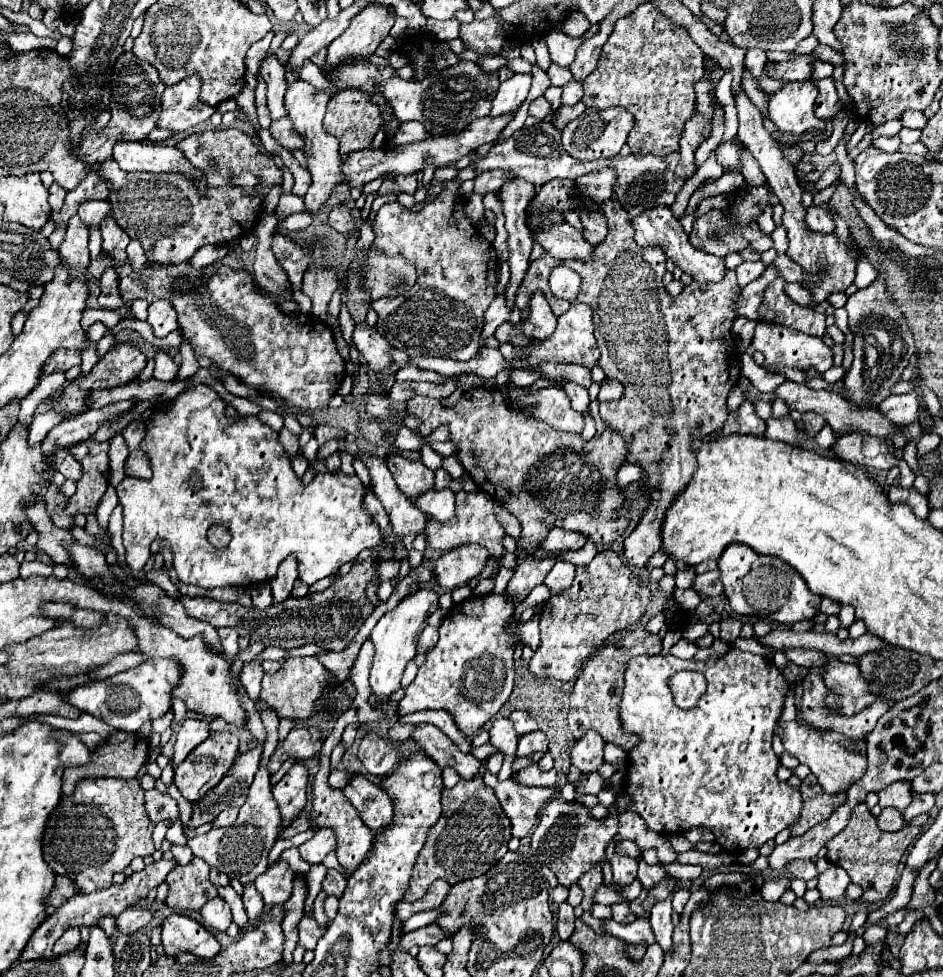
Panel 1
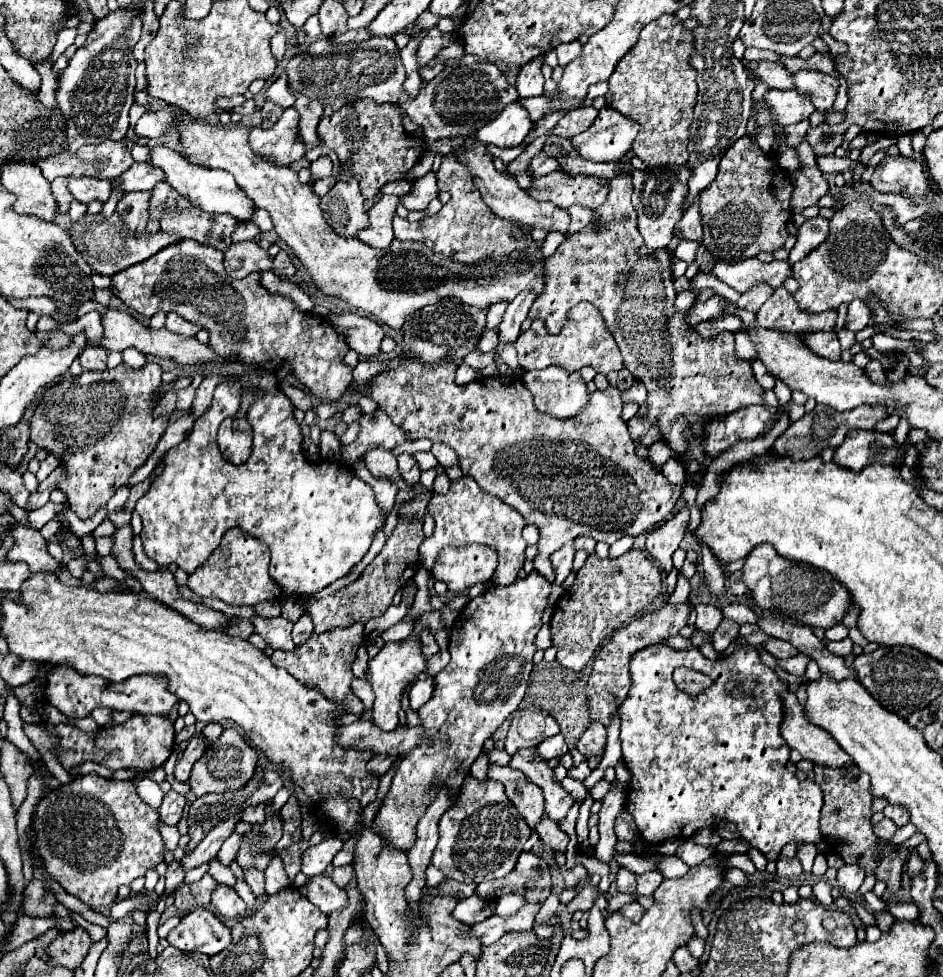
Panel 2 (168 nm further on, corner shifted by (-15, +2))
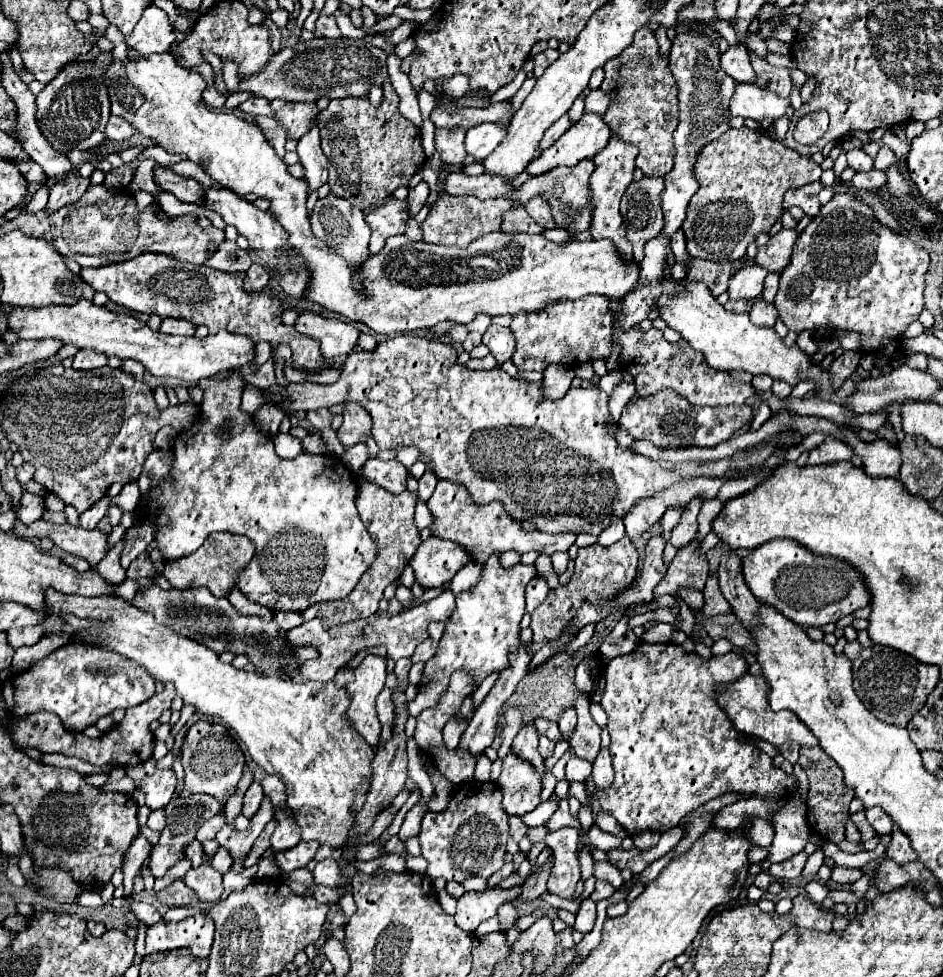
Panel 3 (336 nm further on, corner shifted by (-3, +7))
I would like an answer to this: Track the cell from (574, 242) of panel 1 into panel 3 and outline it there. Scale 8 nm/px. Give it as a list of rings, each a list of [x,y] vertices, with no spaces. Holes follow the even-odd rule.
[[[454,128],[454,130],[436,130],[436,150],[442,158],[444,164],[458,166],[464,170],[464,158],[466,158],[466,148],[464,148],[464,128]]]

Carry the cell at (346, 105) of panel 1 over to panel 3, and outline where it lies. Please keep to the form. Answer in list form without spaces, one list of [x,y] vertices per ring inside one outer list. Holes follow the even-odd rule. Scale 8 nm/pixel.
[[[384,82],[384,102],[374,108],[368,98],[344,98],[330,100],[328,108],[318,114],[318,128],[322,138],[322,150],[328,158],[328,184],[336,196],[348,198],[356,208],[366,210],[388,198],[398,186],[408,186],[410,178],[424,166],[426,154],[420,146],[420,130],[398,112],[398,96],[390,82]]]

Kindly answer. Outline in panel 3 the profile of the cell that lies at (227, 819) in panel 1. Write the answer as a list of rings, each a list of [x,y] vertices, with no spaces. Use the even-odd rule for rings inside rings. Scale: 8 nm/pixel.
[[[252,784],[246,794],[244,794],[244,806],[242,806],[242,814],[246,818],[252,818],[252,814],[256,814],[256,810],[260,808],[264,794],[262,794],[262,786],[260,784]]]

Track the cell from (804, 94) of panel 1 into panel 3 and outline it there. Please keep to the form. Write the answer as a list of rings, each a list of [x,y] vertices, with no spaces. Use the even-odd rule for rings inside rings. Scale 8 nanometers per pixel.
[[[738,84],[732,98],[730,114],[752,120],[778,120],[786,114],[788,108],[788,98],[780,98],[770,90],[758,88],[756,84]]]

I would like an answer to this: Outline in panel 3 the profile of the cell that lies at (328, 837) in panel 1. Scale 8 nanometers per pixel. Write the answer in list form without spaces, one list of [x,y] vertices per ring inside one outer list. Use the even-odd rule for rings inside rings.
[[[312,840],[312,842],[300,842],[298,846],[294,846],[292,850],[284,850],[280,854],[274,854],[276,856],[276,864],[280,866],[282,872],[290,872],[294,868],[302,868],[306,866],[310,860],[314,860],[314,854],[316,850],[320,848],[320,842]]]

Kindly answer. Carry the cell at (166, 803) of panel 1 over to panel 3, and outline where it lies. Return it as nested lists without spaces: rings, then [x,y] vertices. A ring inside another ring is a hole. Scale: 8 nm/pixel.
[[[152,810],[150,816],[148,816],[148,828],[152,830],[162,830],[166,824],[166,816],[164,816],[164,810]]]

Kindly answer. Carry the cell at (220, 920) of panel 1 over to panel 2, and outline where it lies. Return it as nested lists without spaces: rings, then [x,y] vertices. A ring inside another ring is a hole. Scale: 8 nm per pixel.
[[[218,885],[212,893],[212,905],[226,919],[240,919],[242,915],[246,915],[246,903],[236,895],[232,887]]]

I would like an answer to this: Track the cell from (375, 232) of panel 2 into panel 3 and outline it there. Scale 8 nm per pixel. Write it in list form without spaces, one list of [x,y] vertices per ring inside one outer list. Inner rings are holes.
[[[390,196],[390,200],[370,210],[366,214],[366,222],[372,228],[372,238],[368,246],[370,254],[378,254],[388,236],[402,234],[406,228],[406,220],[408,220],[408,204],[406,200],[398,200],[394,196]]]

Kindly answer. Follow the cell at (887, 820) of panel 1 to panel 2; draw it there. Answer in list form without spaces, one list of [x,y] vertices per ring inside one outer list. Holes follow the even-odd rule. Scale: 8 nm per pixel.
[[[882,819],[880,823],[874,825],[874,833],[880,835],[882,841],[888,841],[888,839],[892,839],[892,835],[896,833],[896,825],[894,825],[890,819]]]

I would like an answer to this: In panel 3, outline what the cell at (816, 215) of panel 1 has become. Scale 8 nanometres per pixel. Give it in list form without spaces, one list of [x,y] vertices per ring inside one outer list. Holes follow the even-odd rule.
[[[780,230],[776,236],[770,238],[770,242],[762,248],[758,248],[758,256],[754,258],[756,264],[766,268],[768,272],[782,272],[784,266],[790,262],[792,248],[798,240],[798,232],[792,230]]]

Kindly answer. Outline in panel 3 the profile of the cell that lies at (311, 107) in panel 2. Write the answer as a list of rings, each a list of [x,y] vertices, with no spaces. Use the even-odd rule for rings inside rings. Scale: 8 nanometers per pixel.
[[[316,122],[310,124],[310,132],[298,140],[298,158],[304,166],[304,180],[308,182],[308,190],[320,188],[328,178],[328,162],[320,148],[320,134]]]

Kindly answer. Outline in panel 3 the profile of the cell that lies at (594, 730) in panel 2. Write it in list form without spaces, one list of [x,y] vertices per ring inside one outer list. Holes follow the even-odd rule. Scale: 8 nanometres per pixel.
[[[572,708],[572,710],[566,710],[566,712],[562,714],[558,726],[560,726],[562,736],[564,736],[566,740],[570,740],[572,734],[574,734],[574,730],[576,730],[576,710],[574,710],[574,708]]]

